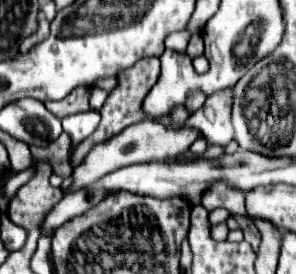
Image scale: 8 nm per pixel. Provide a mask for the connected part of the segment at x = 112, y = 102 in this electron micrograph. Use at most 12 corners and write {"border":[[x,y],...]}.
{"border":[[158,58],[118,74],[102,122],[74,148],[74,162],[94,144],[146,118],[142,100],[160,74]]}

